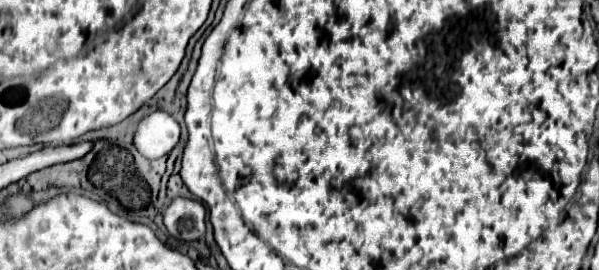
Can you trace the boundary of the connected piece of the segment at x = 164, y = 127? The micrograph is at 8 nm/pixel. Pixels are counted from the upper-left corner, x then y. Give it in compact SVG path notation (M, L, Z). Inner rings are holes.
M157 110L139 122L133 142L145 158L153 160L171 152L177 140L179 140L179 124L167 112Z

